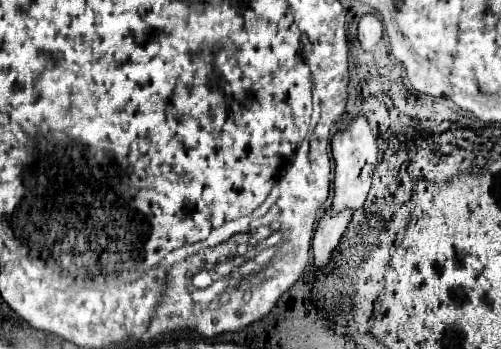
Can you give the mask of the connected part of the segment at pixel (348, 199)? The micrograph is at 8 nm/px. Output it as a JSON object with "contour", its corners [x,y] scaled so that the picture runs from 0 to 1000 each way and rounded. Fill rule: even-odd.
{"contour":[[[715,327],[703,338],[703,350],[675,372],[663,390],[663,447],[671,464],[671,504],[667,504],[667,573],[663,573],[663,596],[671,607],[699,596],[699,602],[719,602],[719,590],[727,590],[731,556],[739,544],[739,521],[743,521],[743,499],[754,464],[754,424],[750,424],[750,390],[735,355],[735,338],[727,327]]]}

